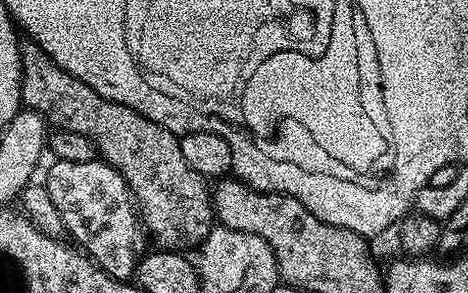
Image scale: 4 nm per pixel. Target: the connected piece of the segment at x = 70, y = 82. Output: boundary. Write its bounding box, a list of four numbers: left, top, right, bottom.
[20,39,214,250]

